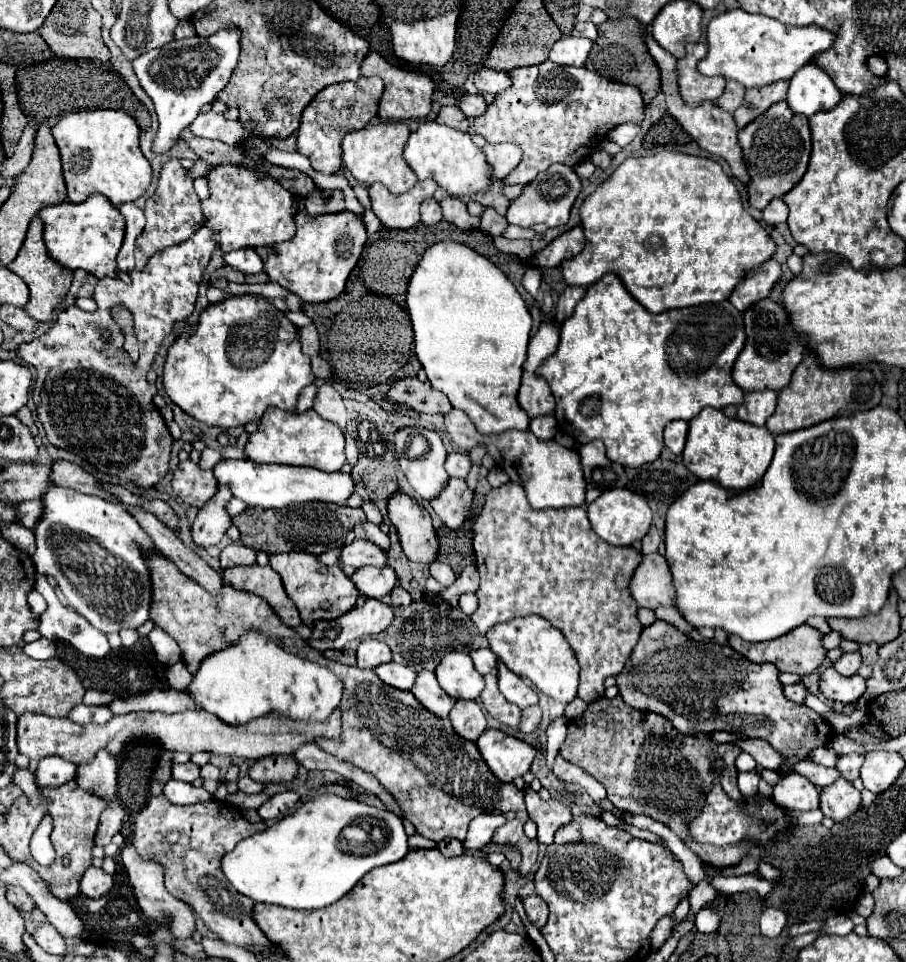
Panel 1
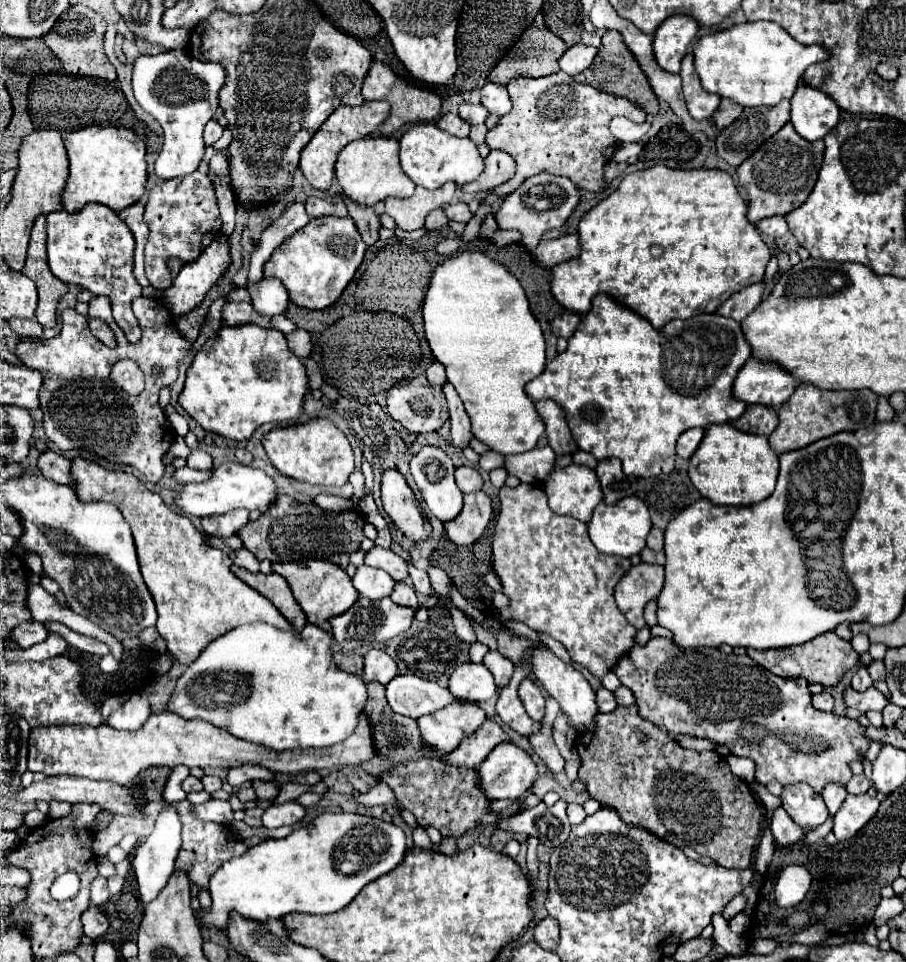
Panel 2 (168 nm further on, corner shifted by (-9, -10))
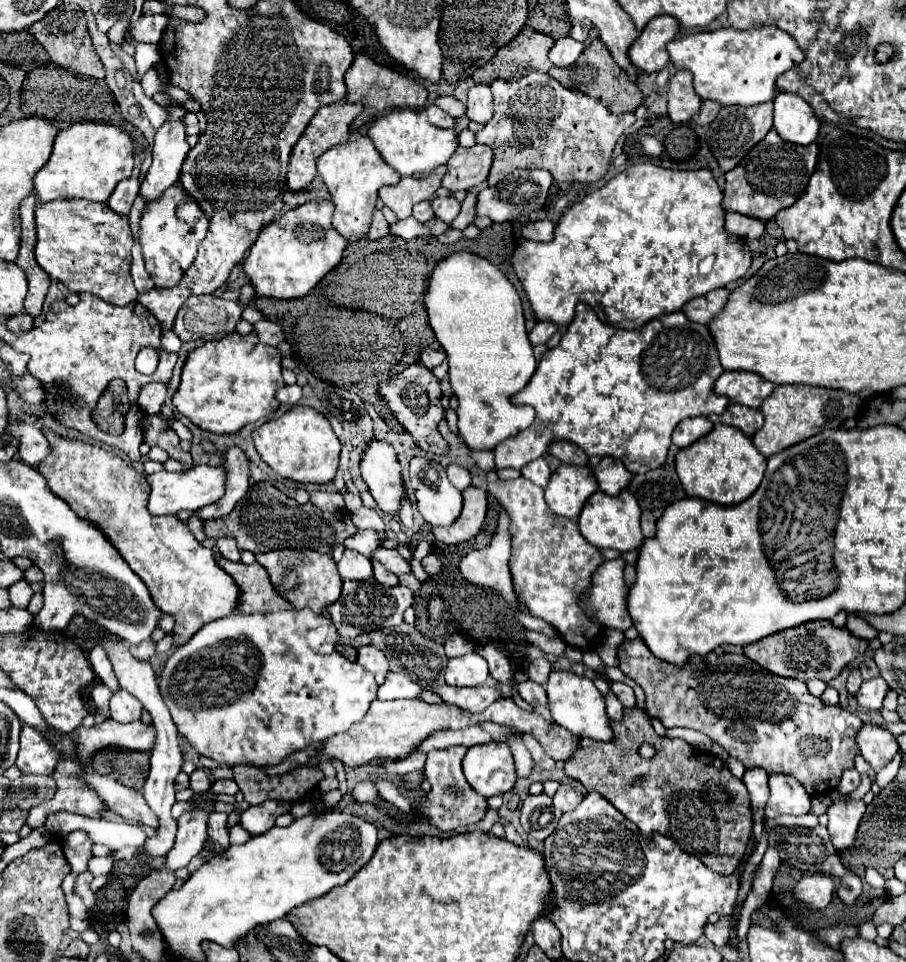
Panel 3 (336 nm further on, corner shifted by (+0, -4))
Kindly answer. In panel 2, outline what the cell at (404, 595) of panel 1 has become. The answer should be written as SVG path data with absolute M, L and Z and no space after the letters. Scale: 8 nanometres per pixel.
M396 583L396 589L390 597L394 603L402 605L402 607L412 607L412 609L418 609L420 603L418 603L418 597L414 593L414 589L408 585L408 583Z

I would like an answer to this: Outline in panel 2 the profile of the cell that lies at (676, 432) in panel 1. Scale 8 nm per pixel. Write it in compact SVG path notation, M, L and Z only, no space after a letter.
M688 429L688 431L684 431L680 435L678 443L676 443L676 453L682 459L690 459L694 455L694 451L698 449L702 437L704 437L704 429Z

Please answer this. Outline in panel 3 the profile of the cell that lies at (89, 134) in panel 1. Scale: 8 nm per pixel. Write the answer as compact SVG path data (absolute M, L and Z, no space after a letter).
M77 123L63 129L53 143L53 151L45 167L33 179L35 195L41 203L53 199L89 199L107 201L119 179L127 179L133 169L133 141L127 133L113 125Z

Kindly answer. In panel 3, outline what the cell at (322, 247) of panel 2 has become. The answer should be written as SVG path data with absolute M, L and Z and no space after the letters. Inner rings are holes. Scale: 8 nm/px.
M307 201L295 209L283 211L259 231L257 241L251 245L243 261L243 271L257 295L275 299L303 297L333 269L333 265L341 261L347 239L341 239L341 235L333 231L331 217L333 205L329 201ZM297 235L307 235L307 241Z

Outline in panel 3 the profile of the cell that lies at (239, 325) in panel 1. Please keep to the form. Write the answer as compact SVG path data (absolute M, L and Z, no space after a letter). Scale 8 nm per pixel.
M233 333L189 353L183 365L181 385L173 395L173 405L199 429L217 435L237 433L247 423L267 419L277 411L279 401L275 399L275 391L279 387L283 387L279 351L263 345L253 333L245 337Z

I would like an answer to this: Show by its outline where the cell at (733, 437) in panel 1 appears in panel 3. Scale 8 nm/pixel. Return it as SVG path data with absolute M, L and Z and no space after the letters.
M715 425L707 437L681 449L675 457L675 471L685 493L723 507L749 499L763 479L765 465L767 459L755 449L753 441L729 425Z

